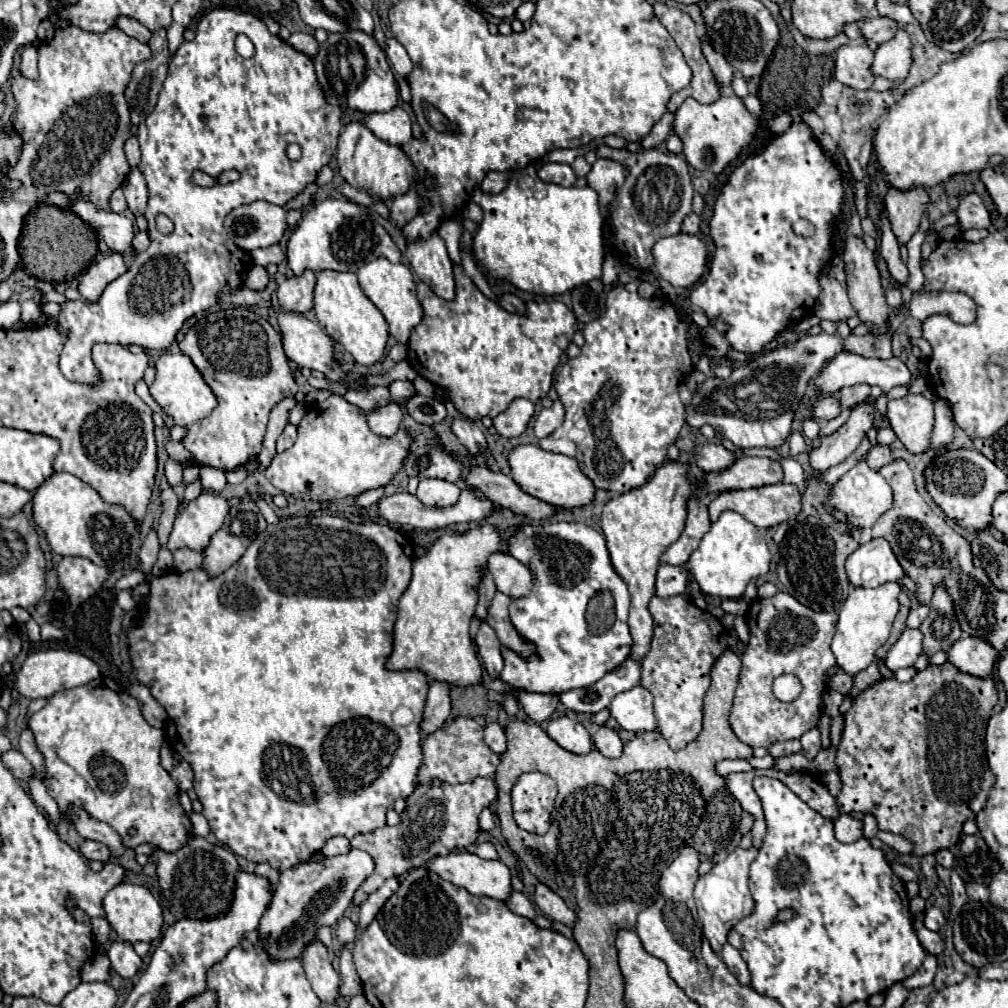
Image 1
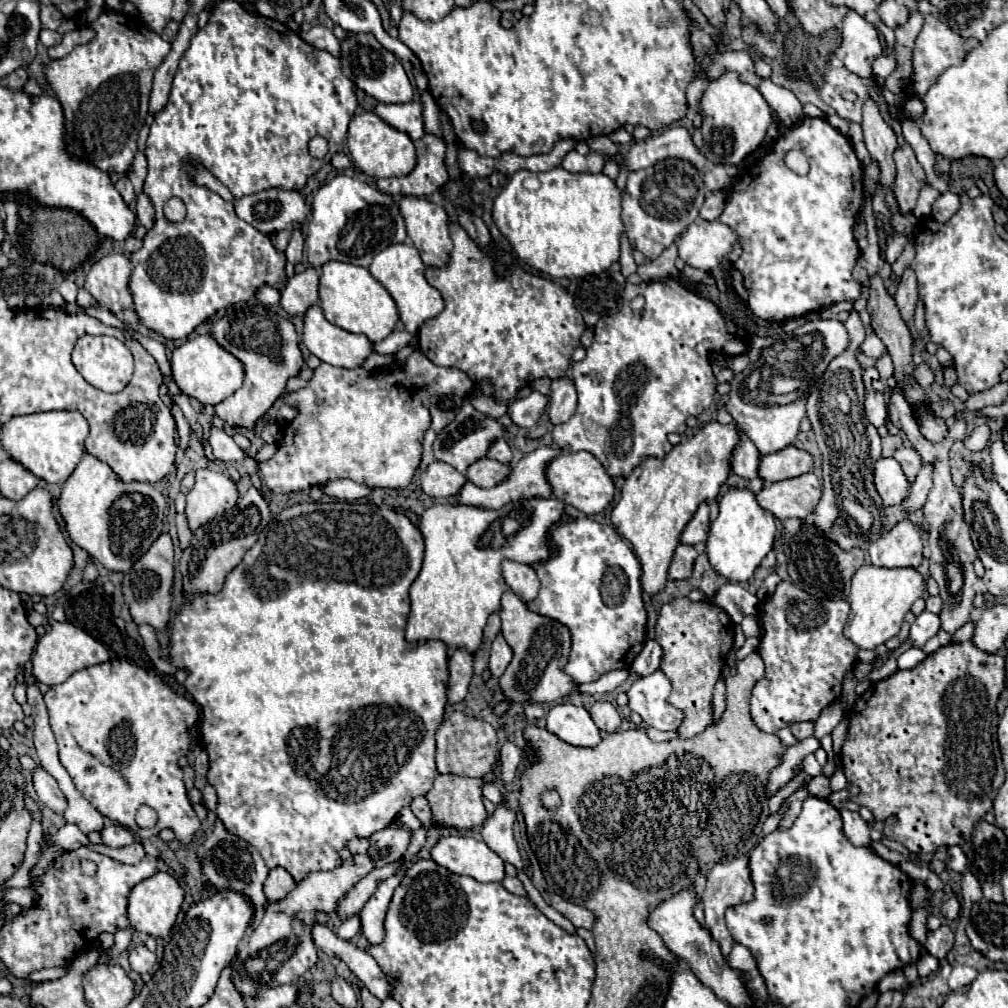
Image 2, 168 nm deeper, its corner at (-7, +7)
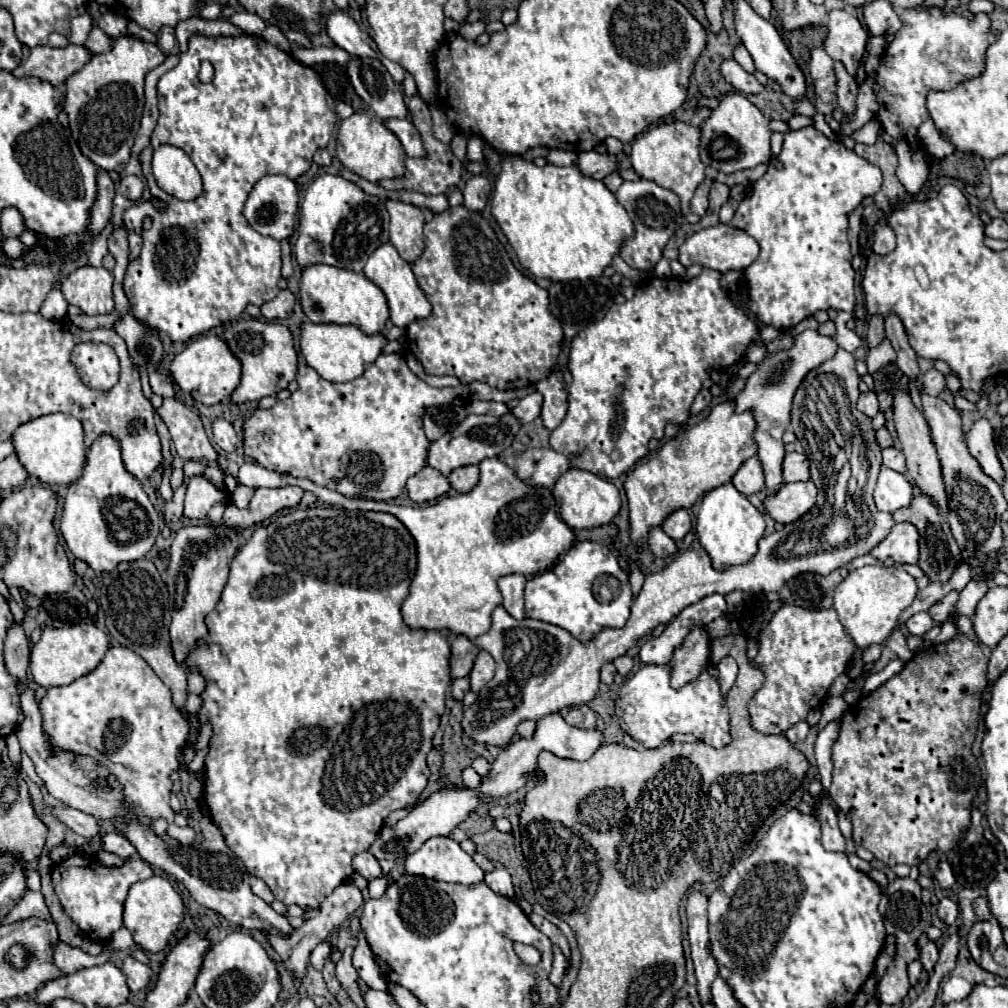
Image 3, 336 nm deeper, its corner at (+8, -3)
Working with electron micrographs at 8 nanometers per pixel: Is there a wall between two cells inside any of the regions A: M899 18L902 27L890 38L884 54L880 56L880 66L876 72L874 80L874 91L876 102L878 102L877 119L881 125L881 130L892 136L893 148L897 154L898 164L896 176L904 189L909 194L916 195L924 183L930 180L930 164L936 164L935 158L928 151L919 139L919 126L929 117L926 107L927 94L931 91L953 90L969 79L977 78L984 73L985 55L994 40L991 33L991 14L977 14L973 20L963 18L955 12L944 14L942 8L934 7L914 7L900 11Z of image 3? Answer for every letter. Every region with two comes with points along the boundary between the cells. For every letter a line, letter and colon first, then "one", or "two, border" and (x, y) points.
A: one

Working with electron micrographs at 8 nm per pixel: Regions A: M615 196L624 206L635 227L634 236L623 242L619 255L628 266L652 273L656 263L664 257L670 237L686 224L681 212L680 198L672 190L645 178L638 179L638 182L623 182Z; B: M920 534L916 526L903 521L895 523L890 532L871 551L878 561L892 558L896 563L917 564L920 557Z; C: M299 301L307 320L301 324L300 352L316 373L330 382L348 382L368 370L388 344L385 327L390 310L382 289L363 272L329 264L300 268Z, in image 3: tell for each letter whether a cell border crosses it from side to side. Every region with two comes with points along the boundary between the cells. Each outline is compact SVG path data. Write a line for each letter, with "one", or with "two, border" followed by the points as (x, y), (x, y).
A: one
B: one
C: two, border (307, 320), (316, 323), (351, 323), (357, 325), (366, 333), (383, 332)

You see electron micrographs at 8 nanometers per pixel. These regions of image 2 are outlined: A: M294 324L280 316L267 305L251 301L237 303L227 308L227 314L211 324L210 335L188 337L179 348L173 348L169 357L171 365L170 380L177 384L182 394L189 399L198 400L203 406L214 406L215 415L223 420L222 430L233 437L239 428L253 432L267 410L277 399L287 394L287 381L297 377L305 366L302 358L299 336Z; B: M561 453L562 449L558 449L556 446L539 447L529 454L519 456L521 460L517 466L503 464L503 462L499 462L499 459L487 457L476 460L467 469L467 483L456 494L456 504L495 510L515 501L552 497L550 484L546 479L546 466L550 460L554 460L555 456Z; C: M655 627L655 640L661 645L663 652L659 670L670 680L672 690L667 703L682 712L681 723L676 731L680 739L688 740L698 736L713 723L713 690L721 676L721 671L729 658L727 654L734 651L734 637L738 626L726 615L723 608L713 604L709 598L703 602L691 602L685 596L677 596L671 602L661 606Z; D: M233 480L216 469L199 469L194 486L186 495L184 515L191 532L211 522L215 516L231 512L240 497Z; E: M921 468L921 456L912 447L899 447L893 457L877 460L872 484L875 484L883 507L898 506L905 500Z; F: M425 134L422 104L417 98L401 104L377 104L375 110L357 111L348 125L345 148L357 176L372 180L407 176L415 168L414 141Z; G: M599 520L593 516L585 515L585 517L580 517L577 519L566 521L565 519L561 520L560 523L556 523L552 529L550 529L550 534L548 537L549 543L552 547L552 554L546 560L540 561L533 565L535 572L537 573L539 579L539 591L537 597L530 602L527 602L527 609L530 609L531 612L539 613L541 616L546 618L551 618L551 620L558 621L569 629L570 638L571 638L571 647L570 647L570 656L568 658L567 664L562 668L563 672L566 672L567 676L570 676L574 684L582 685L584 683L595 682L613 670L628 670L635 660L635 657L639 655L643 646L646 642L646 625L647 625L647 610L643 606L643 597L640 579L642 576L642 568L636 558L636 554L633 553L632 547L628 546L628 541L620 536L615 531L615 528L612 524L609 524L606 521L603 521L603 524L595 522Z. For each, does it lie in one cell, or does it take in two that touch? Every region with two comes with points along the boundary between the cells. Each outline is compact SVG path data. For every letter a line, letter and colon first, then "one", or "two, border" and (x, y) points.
A: two, border (210, 335), (242, 365), (244, 371), (242, 384), (214, 406)
B: two, border (511, 465), (506, 478), (501, 483), (495, 484), (492, 487), (485, 488), (467, 481)
C: one
D: one
E: two, border (891, 457), (900, 465), (906, 480), (910, 484)
F: two, border (373, 112), (392, 127), (405, 133), (413, 141)
G: one

